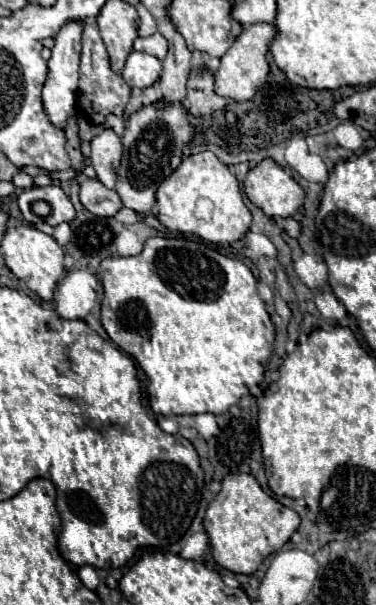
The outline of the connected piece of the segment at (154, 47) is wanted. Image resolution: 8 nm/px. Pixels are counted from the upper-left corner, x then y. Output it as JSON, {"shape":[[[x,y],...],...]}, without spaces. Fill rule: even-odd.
{"shape":[[[159,31],[149,35],[149,37],[143,37],[143,39],[137,37],[133,49],[149,53],[149,55],[155,55],[159,61],[163,61],[167,57],[167,41],[165,41],[165,37]]]}

